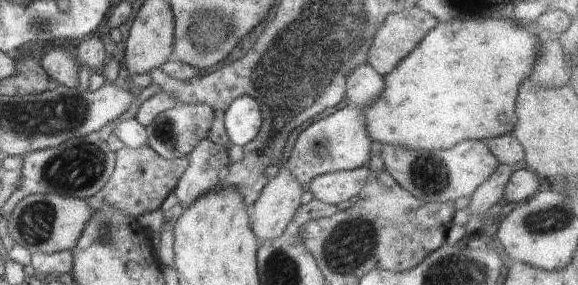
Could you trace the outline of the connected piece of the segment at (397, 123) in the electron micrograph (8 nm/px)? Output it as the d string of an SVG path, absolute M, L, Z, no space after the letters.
M478 17L467 20L454 20L448 23L438 22L437 26L430 30L430 33L419 43L419 45L406 55L402 62L398 63L397 67L384 75L384 91L382 95L372 101L368 107L360 108L364 113L364 121L366 121L366 131L370 141L378 142L381 145L394 145L394 147L412 147L412 149L437 149L447 150L455 145L458 145L464 140L481 140L486 141L494 137L504 134L512 134L516 127L516 95L520 85L523 85L528 80L528 75L536 63L538 57L538 49L540 47L540 39L536 35L534 28L522 27L510 19L502 19L502 17Z

